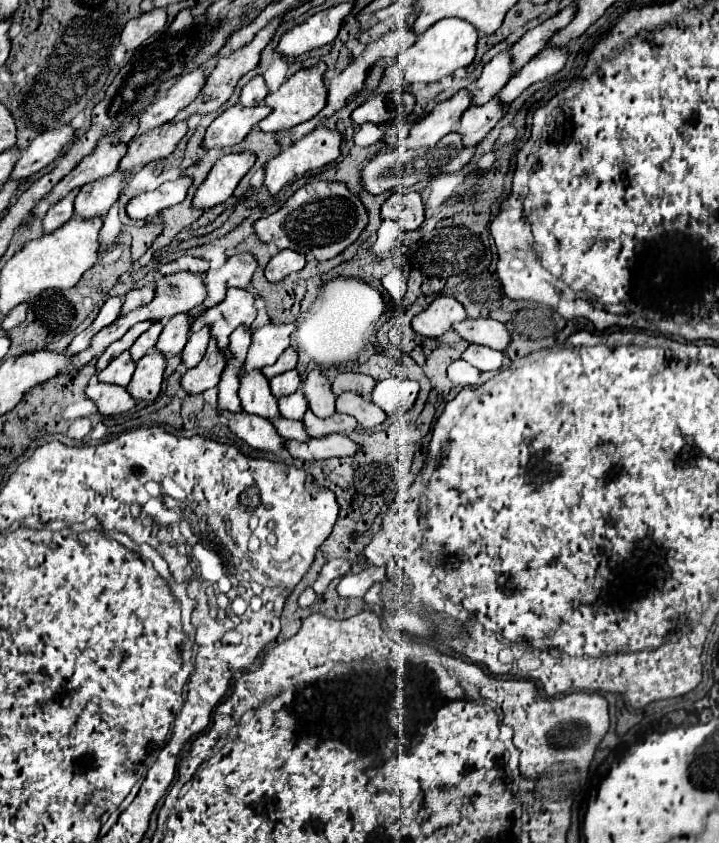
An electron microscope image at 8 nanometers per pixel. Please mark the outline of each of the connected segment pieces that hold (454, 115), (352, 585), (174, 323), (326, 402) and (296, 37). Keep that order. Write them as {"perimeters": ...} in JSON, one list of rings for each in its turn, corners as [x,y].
{"perimeters":[[[[467,88],[459,90],[451,100],[437,104],[429,116],[425,116],[421,122],[417,122],[411,128],[407,146],[411,148],[435,146],[445,134],[457,128],[457,118],[461,118],[461,114],[469,106],[471,106],[471,94]]],[[[369,565],[359,574],[347,574],[337,584],[337,592],[341,598],[363,598],[367,590],[375,584],[382,582],[386,577],[385,567]]],[[[177,314],[177,316],[173,316],[165,324],[165,328],[163,328],[163,332],[161,332],[155,348],[161,350],[165,356],[179,354],[185,348],[185,342],[189,340],[191,328],[193,328],[193,322],[189,322],[189,314]]],[[[313,370],[305,380],[305,398],[309,402],[309,410],[319,418],[331,418],[335,414],[337,396],[331,390],[331,382],[319,372]]],[[[339,4],[335,8],[313,14],[303,24],[297,24],[287,30],[275,50],[285,58],[297,58],[309,50],[331,44],[337,38],[341,22],[349,14],[349,10],[351,4]]]]}

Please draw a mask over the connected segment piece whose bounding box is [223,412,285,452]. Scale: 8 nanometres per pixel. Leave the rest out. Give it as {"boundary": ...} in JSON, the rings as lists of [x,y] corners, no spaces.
{"boundary":[[[223,412],[225,418],[229,418],[229,428],[233,434],[237,434],[243,442],[249,446],[263,450],[263,452],[281,452],[285,450],[285,440],[273,430],[273,424],[265,418],[253,416],[253,414],[229,414]]]}

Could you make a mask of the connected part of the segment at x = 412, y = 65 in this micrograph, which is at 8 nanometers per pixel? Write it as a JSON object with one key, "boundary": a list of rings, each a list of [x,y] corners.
{"boundary":[[[445,18],[435,22],[425,34],[417,36],[415,44],[409,46],[403,54],[397,56],[401,68],[405,70],[407,84],[431,84],[439,82],[445,76],[451,76],[459,68],[467,68],[475,60],[475,44],[477,44],[477,30],[459,18]]]}

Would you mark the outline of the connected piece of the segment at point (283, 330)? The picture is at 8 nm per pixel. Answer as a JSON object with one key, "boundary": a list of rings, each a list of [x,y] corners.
{"boundary":[[[265,324],[255,330],[253,344],[247,354],[245,370],[261,370],[273,362],[289,348],[289,336],[295,324]]]}

